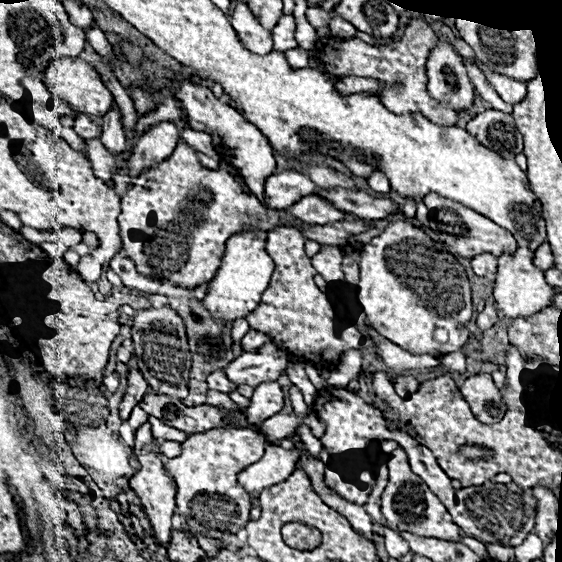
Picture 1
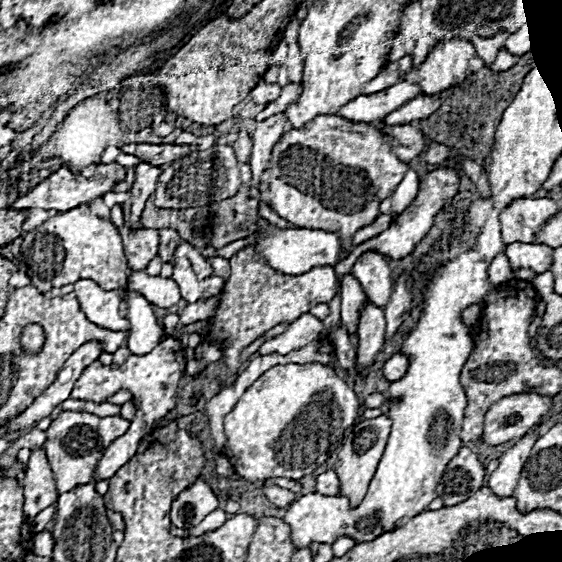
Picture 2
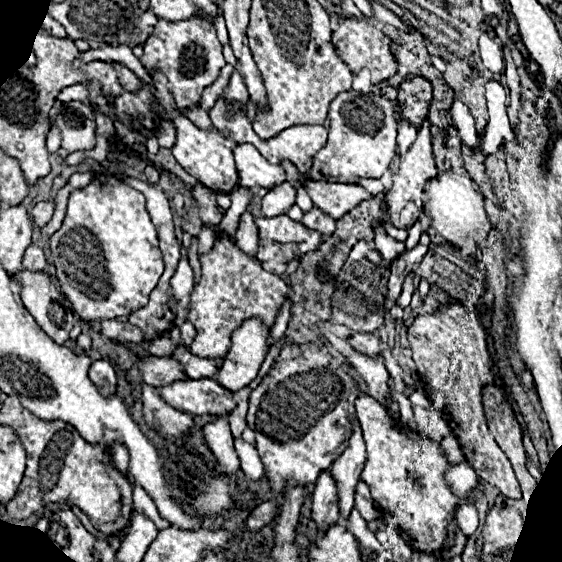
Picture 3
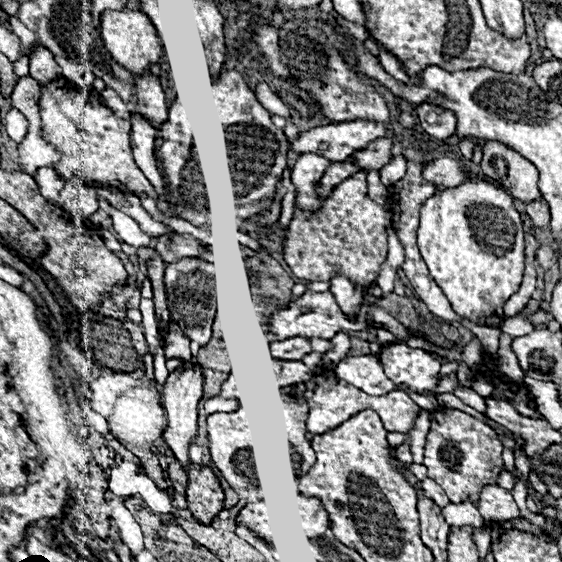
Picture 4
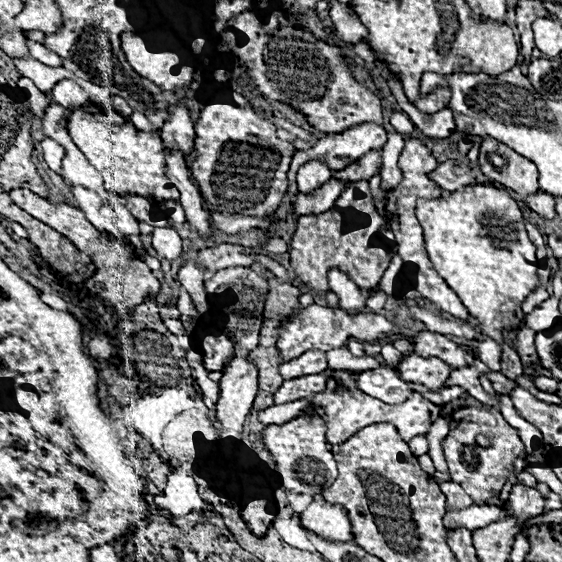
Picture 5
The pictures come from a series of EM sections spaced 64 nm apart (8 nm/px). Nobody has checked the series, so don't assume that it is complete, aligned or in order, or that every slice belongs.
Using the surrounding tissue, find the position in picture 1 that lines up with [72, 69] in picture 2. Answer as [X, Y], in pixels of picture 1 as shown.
[37, 456]

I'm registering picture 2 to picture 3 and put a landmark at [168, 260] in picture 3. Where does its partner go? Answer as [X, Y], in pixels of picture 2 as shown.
[268, 363]

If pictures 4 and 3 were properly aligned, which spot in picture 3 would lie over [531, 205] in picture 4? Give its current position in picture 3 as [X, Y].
[38, 271]

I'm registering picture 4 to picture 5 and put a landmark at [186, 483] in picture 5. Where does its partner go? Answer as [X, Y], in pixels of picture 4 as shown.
[134, 466]

